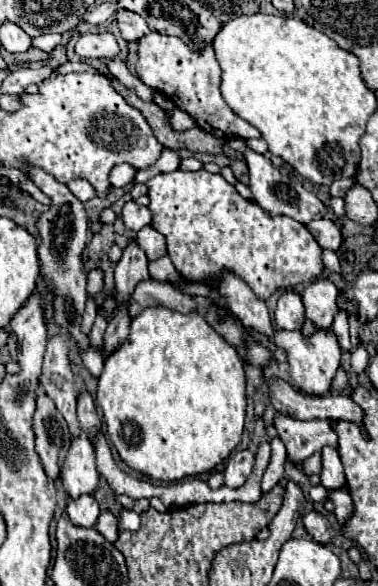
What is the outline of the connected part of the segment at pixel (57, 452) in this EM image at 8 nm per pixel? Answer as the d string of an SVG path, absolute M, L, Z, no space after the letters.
M46 395L38 397L38 409L34 413L36 451L46 475L50 479L60 477L60 467L70 449L70 433L64 417L58 417L58 409Z

